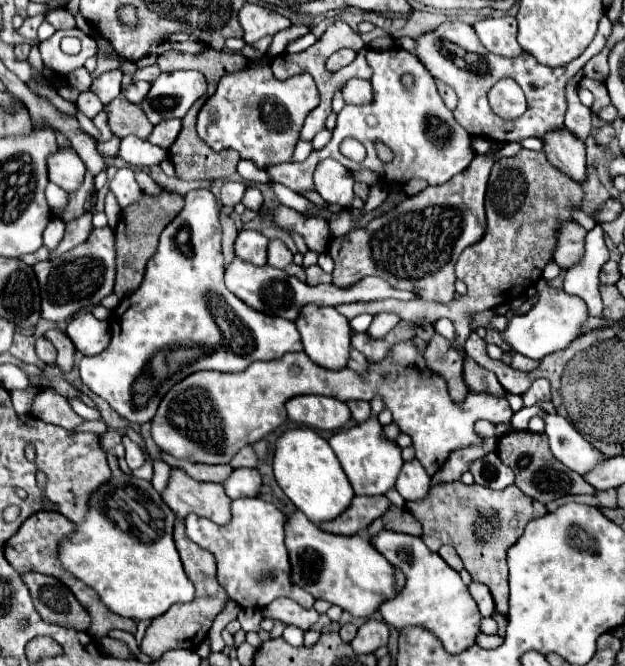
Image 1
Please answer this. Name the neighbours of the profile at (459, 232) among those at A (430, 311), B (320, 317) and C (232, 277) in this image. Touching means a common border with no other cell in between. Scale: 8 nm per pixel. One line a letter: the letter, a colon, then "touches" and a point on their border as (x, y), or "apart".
A: touches (486, 223)
B: apart
C: touches (382, 279)

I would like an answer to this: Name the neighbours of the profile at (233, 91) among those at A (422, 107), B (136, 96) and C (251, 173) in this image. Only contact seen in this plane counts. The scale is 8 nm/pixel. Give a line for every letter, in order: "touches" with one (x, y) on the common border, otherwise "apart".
A: touches (277, 163)
B: apart
C: touches (253, 162)

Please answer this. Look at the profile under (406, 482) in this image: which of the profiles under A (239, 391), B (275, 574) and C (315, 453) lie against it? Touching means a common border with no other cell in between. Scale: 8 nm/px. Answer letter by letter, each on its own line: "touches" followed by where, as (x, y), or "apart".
A: touches (423, 466)
B: apart
C: apart

